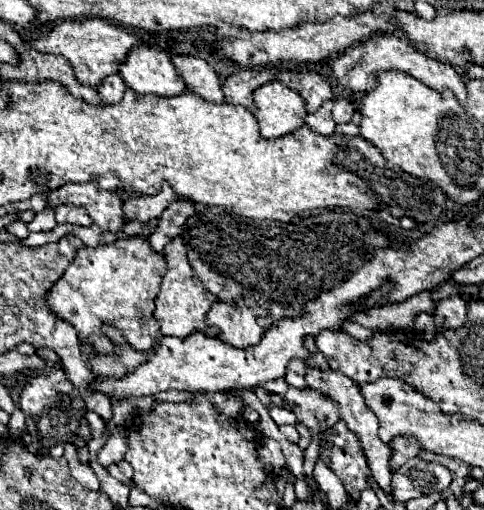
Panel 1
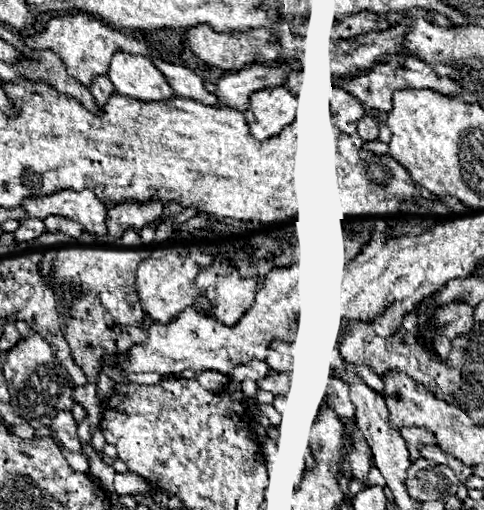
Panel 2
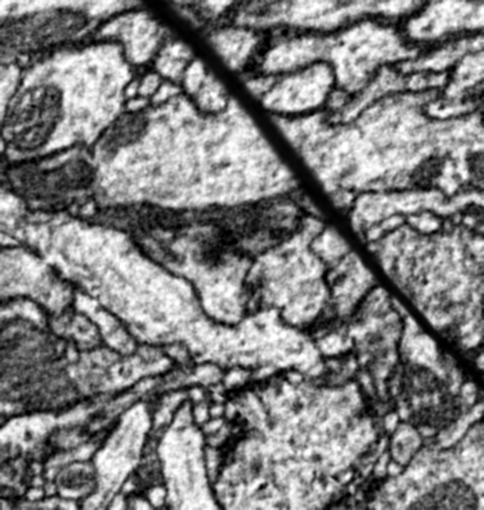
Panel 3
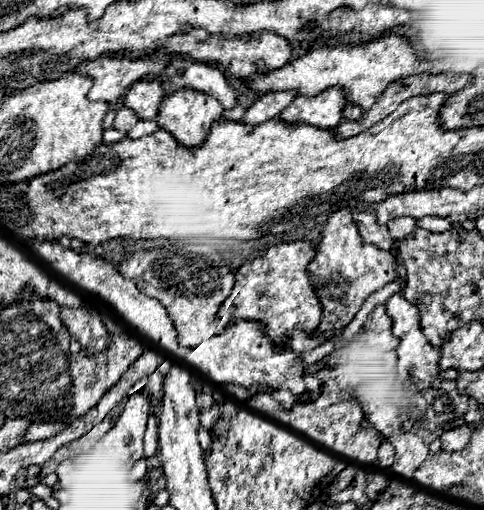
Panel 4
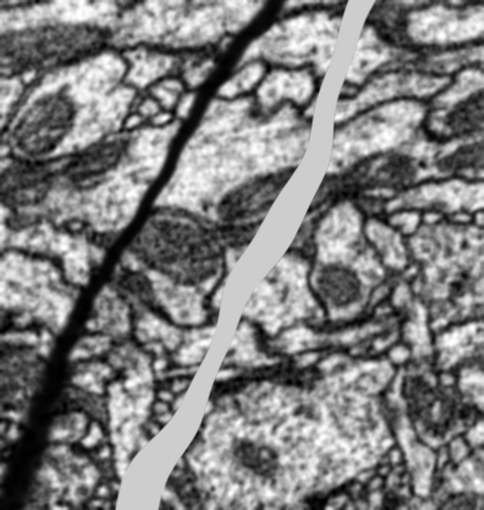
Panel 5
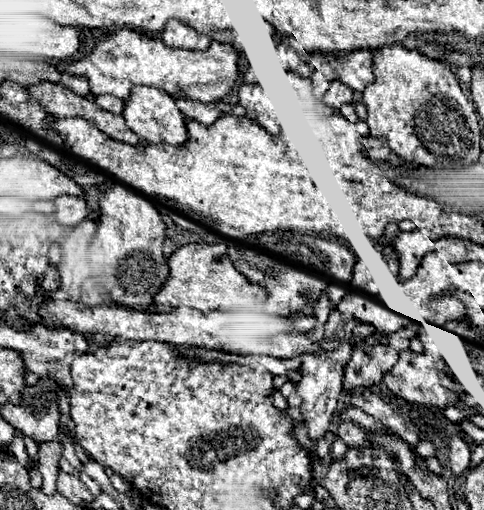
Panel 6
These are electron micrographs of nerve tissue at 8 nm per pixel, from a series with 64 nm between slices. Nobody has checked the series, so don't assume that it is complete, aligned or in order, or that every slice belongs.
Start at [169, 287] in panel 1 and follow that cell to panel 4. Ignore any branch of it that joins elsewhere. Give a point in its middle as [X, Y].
[277, 292]

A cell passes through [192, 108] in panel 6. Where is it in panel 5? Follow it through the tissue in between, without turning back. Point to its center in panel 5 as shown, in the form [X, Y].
[242, 83]

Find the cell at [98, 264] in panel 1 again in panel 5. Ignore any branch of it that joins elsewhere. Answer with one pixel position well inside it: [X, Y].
[347, 266]

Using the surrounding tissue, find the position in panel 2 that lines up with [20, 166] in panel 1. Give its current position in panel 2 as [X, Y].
[10, 171]

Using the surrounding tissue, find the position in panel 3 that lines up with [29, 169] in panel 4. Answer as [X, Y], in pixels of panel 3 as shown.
[55, 138]

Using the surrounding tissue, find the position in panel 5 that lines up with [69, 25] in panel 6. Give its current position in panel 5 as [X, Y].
[392, 14]

